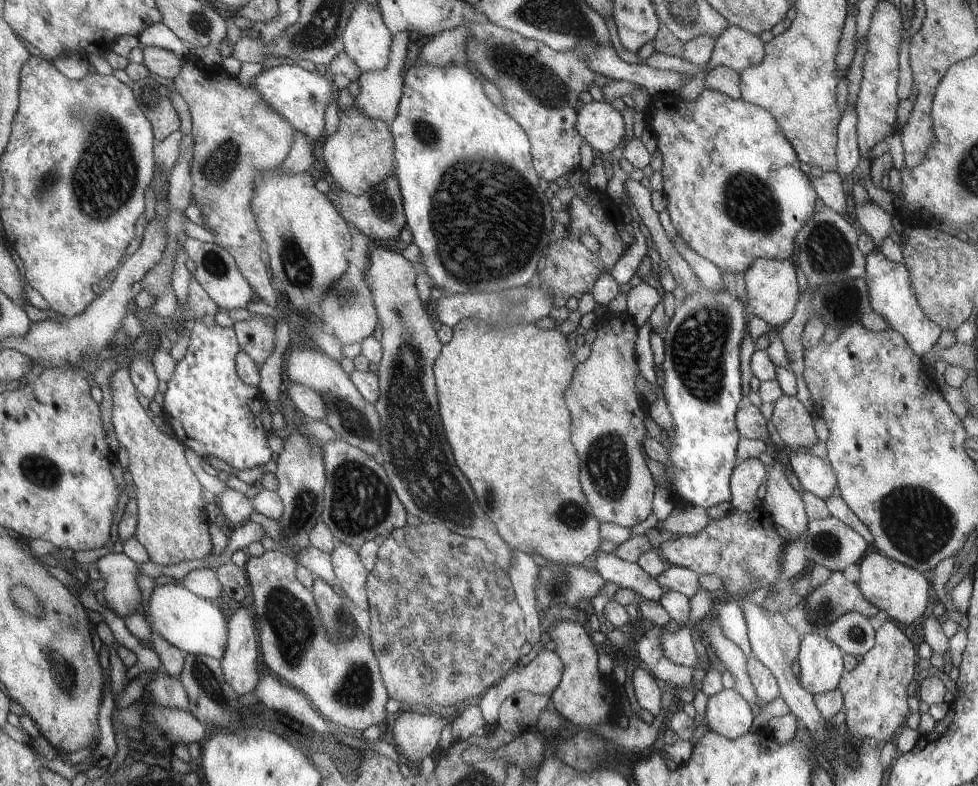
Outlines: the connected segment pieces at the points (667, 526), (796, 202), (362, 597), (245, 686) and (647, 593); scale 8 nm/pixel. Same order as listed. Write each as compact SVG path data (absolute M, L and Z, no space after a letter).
M686 504L674 507L662 526L664 526L664 530L672 532L674 536L692 536L706 528L710 519L706 508Z
M704 88L700 96L692 102L682 97L673 97L671 94L663 93L652 98L650 107L647 110L647 124L657 141L657 148L662 154L663 167L662 178L665 182L664 193L667 198L667 209L678 236L692 250L695 250L702 258L713 262L726 272L744 273L747 271L756 258L780 258L789 259L794 254L794 241L804 225L814 216L814 200L816 190L810 184L810 176L798 176L798 158L796 150L791 142L788 142L787 135L779 126L778 120L771 111L755 103L746 102L743 98L734 99L720 90L708 90Z
M338 543L330 554L336 578L338 578L345 596L354 602L356 608L368 609L366 578L370 574L367 567L364 566L359 552L346 543Z
M244 606L233 610L228 619L228 650L222 658L227 680L238 695L252 692L257 685L259 634L249 611Z
M600 552L595 556L593 565L606 582L614 582L620 588L633 590L645 599L659 602L664 594L656 579L646 574L637 562L630 563L612 553Z

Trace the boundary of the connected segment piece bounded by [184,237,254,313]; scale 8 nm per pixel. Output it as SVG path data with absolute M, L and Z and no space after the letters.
M188 237L184 242L184 250L186 255L196 263L196 272L194 272L196 280L215 299L221 312L244 309L248 306L248 302L250 302L252 294L254 294L254 288L239 269L238 263L235 258L232 258L229 251L220 245L204 243L192 237Z

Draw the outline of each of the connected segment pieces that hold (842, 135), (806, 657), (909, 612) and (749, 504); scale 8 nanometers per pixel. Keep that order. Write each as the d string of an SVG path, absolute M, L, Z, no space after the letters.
M848 104L839 126L839 169L835 170L842 176L852 174L858 166L858 160L861 158L856 124L858 124L856 106Z
M806 634L801 639L799 664L800 664L800 684L804 690L815 695L816 693L823 693L834 690L839 686L840 674L845 670L842 664L842 656L845 652L831 639L819 636L818 634Z
M875 549L858 565L860 580L857 585L863 591L864 598L875 603L879 610L886 611L890 619L894 619L902 627L903 624L912 624L924 614L930 598L930 582L920 571L892 560Z
M757 457L746 458L737 464L734 472L731 474L732 506L736 509L750 512L762 504L758 497L761 495L761 486L766 482L766 476L767 466Z

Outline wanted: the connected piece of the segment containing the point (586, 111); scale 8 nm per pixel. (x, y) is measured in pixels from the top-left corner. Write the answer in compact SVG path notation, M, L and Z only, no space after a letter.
M592 101L580 107L579 130L594 150L611 153L624 138L624 118L608 102Z

